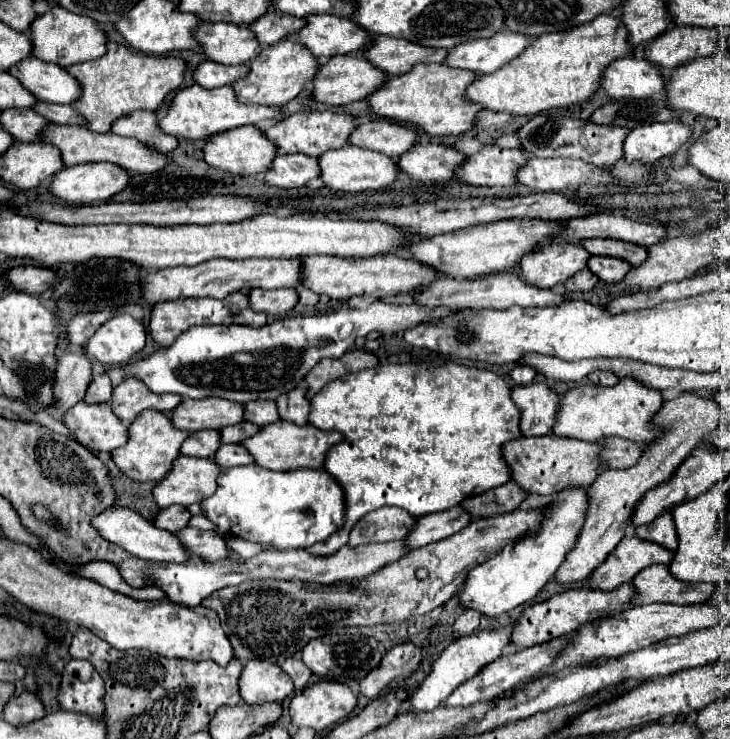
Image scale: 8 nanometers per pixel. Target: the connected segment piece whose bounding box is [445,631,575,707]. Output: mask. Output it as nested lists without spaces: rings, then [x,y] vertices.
[[[575,631],[573,633],[567,633],[567,635],[561,635],[557,639],[551,639],[547,643],[541,643],[541,645],[533,645],[533,647],[527,647],[523,651],[517,651],[517,653],[511,653],[511,655],[503,655],[499,657],[495,663],[489,663],[487,667],[483,667],[483,671],[479,671],[479,675],[475,675],[475,679],[469,679],[467,683],[459,685],[445,701],[447,707],[471,707],[479,701],[489,701],[489,699],[495,699],[511,689],[515,689],[519,683],[539,675],[543,669],[551,667],[555,663],[555,657],[567,647],[567,643],[571,643],[575,639]]]

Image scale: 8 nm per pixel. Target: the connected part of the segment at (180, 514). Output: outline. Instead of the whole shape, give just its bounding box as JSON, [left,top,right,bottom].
[153,505,189,531]

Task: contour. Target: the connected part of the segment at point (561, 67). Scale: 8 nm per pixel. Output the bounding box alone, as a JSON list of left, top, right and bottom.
[465,15,633,115]

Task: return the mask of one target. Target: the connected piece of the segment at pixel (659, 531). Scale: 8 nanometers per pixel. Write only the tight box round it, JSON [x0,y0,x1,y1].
[635,513,677,551]

